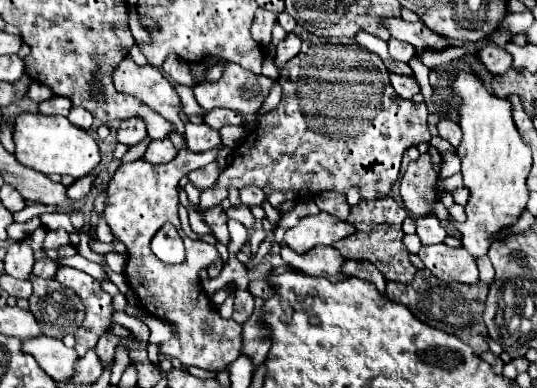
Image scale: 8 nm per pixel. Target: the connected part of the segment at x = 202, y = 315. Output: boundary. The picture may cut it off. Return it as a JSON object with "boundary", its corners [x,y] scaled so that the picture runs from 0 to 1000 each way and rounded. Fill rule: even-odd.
{"boundary":[[[397,381],[393,392],[361,394],[352,384],[339,384],[326,412],[309,423],[270,423],[266,412],[229,423],[203,464],[203,505],[196,526],[196,562],[207,582],[214,613],[233,624],[236,634],[236,691],[233,711],[240,737],[255,758],[263,789],[281,814],[292,814],[315,835],[322,835],[333,856],[330,871],[300,887],[300,907],[333,923],[337,938],[382,948],[382,954],[415,954],[449,912],[449,835],[438,825],[415,825],[404,799],[393,794],[393,773],[385,768],[382,747],[371,732],[371,701],[389,691],[408,660],[404,639],[359,613],[348,613],[337,593],[333,552],[330,552],[330,474],[333,464],[363,433],[378,433],[404,407],[412,381]],[[304,577],[322,577],[341,624],[345,624],[345,675],[337,680],[307,680],[300,675],[277,639],[281,613]],[[378,830],[397,840],[397,856],[378,856]]]}

